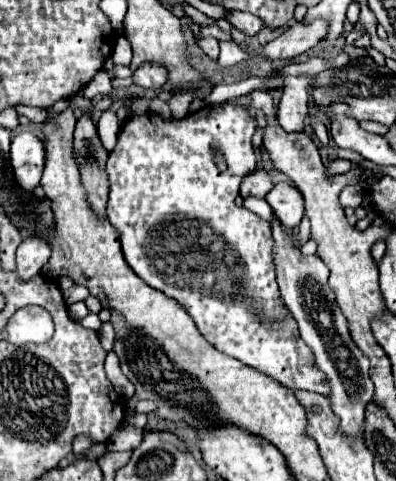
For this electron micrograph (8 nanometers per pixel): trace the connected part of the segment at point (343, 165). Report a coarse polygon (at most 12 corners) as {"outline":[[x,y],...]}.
{"outline":[[349,160],[329,162],[327,176],[349,172]]}

